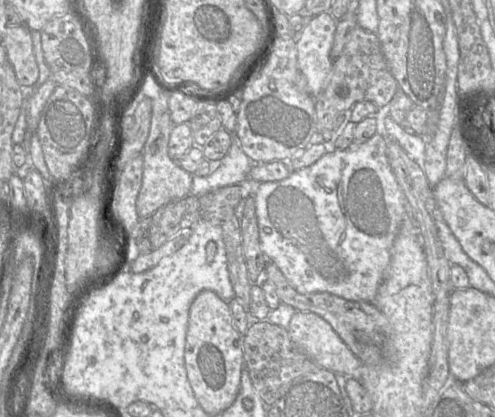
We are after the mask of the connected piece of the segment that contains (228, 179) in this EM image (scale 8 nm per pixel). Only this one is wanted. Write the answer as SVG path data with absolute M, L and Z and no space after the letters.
M231 133L232 144L221 164L207 176L192 175L189 195L201 196L229 185L235 185L248 178L253 161L244 153L236 133Z

